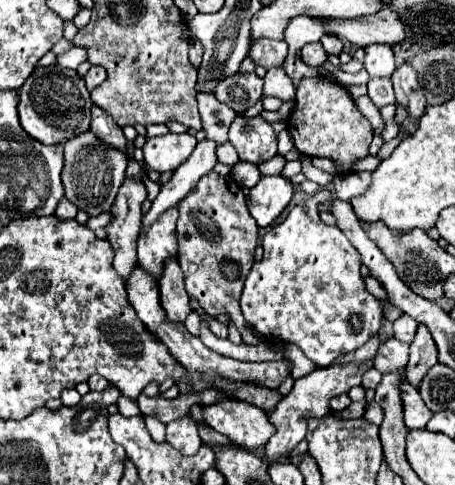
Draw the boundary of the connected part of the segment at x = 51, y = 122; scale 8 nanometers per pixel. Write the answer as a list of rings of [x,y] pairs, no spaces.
[[[53,64],[33,70],[29,80],[19,90],[17,110],[21,126],[29,136],[39,140],[41,144],[63,144],[65,140],[89,130],[91,106],[93,102],[89,98],[89,90],[85,88],[83,78],[75,70]]]

